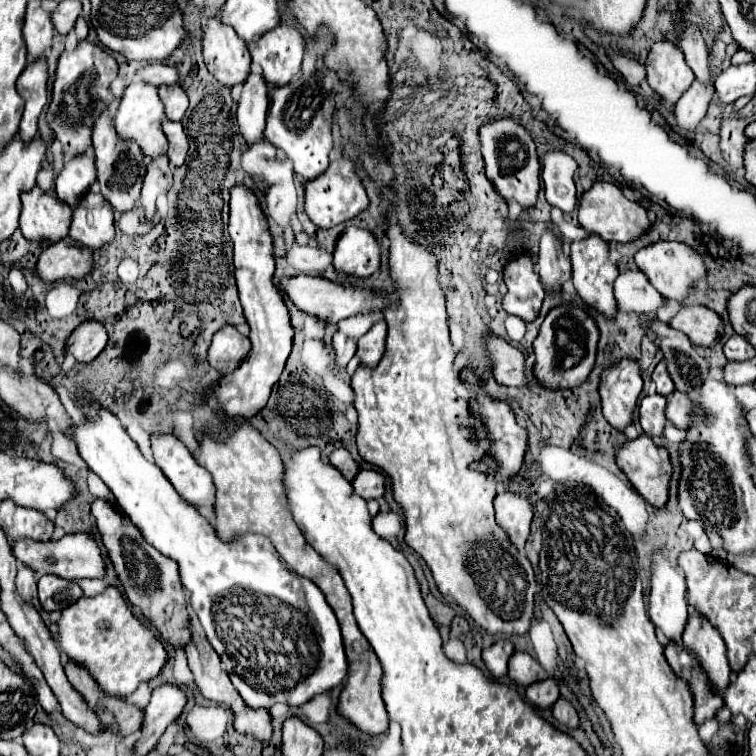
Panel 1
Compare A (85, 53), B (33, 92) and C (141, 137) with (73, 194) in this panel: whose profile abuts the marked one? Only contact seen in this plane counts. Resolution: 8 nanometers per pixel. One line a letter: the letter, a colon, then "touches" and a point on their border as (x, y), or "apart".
A: touches (78, 155)
B: apart
C: apart

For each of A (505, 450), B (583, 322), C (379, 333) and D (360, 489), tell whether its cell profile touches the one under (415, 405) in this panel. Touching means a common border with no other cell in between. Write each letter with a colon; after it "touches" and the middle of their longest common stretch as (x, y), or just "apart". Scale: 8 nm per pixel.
A: touches (487, 439)
B: apart
C: touches (383, 350)
D: touches (382, 474)

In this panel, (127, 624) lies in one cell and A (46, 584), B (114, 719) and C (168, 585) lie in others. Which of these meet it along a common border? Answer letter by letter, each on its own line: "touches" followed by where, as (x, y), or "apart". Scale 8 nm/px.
A: touches (72, 603)
B: touches (94, 680)
C: touches (152, 629)

